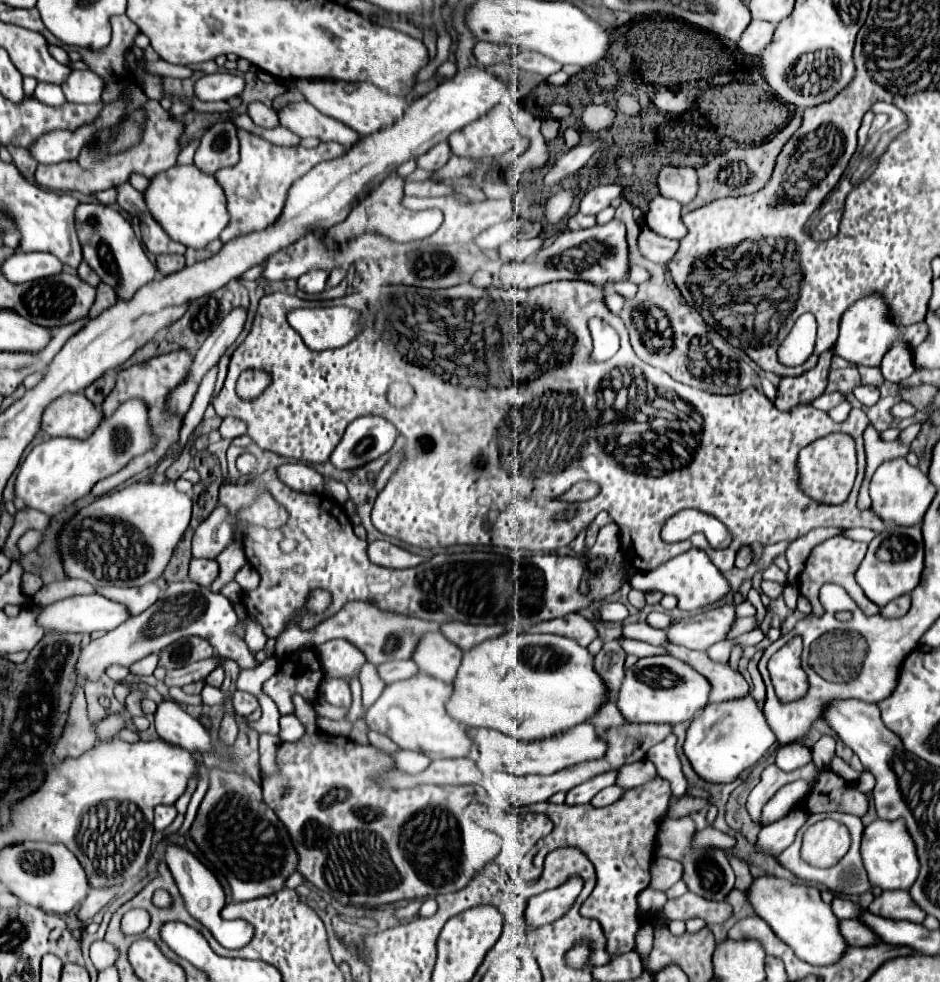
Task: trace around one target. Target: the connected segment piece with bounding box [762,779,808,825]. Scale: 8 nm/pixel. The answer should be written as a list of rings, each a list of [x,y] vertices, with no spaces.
[[[802,779],[792,781],[788,785],[784,785],[782,789],[778,789],[776,795],[772,795],[772,799],[762,809],[764,825],[782,819],[798,803],[798,799],[802,799],[806,795],[806,791],[808,791],[808,783]]]

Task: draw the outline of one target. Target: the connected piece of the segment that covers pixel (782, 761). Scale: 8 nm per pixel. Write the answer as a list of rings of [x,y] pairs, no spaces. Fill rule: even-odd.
[[[788,743],[776,751],[776,767],[786,772],[806,765],[810,759],[812,759],[811,749],[800,743]]]

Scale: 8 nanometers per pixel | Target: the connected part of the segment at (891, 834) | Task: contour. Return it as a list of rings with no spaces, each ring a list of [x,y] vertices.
[[[904,819],[872,821],[864,829],[860,851],[862,851],[862,861],[872,885],[878,885],[880,889],[908,889],[916,881],[920,863],[916,859],[916,845],[908,835],[908,827],[904,827]]]

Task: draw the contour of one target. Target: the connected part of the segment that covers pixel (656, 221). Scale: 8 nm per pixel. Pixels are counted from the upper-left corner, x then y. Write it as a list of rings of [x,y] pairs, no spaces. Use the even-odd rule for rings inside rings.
[[[654,197],[650,203],[650,211],[646,215],[646,225],[662,237],[680,241],[688,229],[682,223],[682,205],[668,197]]]

